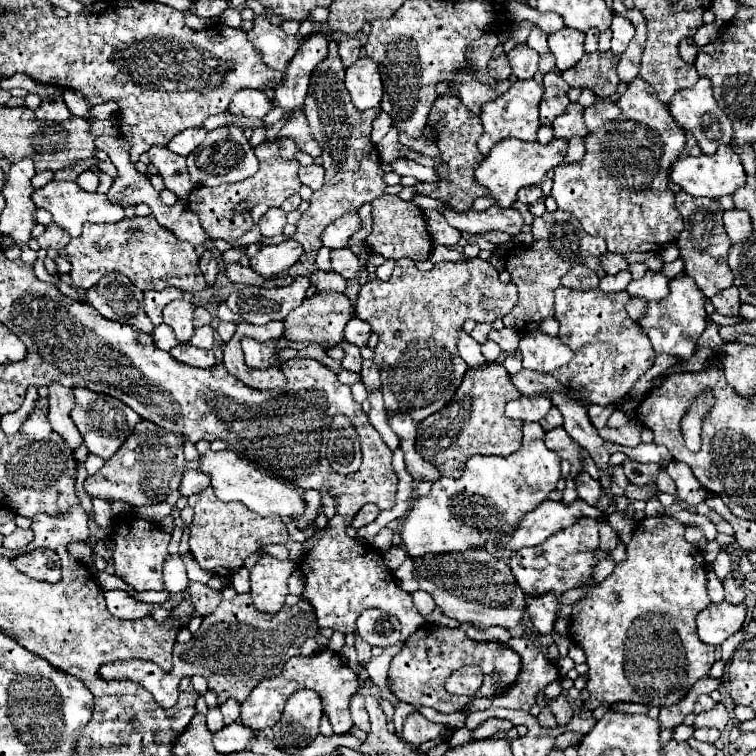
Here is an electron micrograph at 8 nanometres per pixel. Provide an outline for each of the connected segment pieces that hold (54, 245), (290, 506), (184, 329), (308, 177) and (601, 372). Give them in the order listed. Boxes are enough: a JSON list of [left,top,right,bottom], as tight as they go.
[[38,225,70,251],[198,449,306,517],[164,299,196,343],[300,163,324,191],[554,287,654,405]]

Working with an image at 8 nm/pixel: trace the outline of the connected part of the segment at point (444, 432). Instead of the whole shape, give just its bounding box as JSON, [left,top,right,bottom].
[416,361,522,479]

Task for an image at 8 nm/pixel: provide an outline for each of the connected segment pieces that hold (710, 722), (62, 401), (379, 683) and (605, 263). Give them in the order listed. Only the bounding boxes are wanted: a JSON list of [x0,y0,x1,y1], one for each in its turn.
[[694,703,728,729],[48,381,82,449],[366,643,402,705],[600,253,628,275]]

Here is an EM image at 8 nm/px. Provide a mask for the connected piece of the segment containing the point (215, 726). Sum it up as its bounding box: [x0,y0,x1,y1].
[206,709,224,733]

